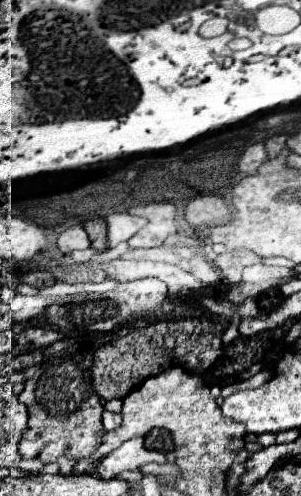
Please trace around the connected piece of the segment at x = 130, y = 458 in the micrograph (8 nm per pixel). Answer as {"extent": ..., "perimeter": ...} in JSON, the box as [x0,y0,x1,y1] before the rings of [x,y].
{"extent":[97,437,167,479],"perimeter":[[[133,437],[97,463],[97,475],[101,479],[113,479],[123,471],[137,471],[143,463],[149,463],[149,461],[167,463],[161,451],[153,451],[145,447],[143,437]]]}

